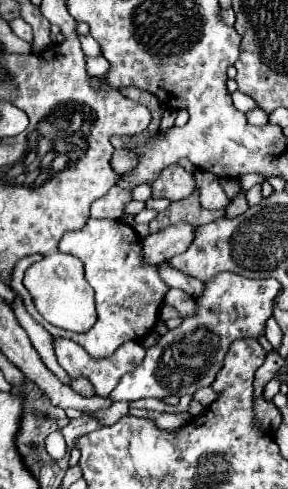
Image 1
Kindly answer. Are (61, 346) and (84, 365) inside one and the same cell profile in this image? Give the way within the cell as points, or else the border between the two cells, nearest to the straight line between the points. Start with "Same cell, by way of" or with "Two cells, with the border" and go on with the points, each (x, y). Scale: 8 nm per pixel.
Same cell, by way of (76, 354)

